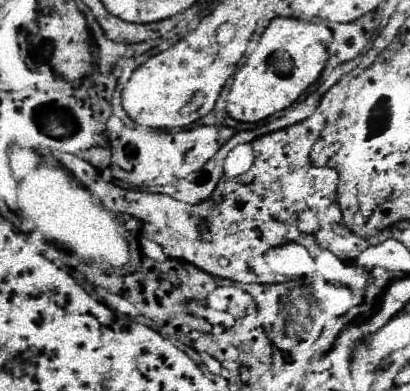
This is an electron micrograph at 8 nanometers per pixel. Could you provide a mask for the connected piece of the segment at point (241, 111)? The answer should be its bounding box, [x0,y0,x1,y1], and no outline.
[226,17,332,123]

